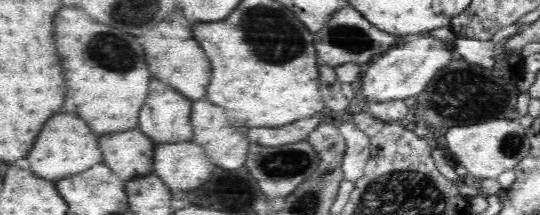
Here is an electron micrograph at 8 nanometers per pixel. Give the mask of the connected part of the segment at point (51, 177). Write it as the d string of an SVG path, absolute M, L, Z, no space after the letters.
M55 113L43 122L21 164L37 177L54 182L102 161L97 138L97 133L81 118L70 113Z

